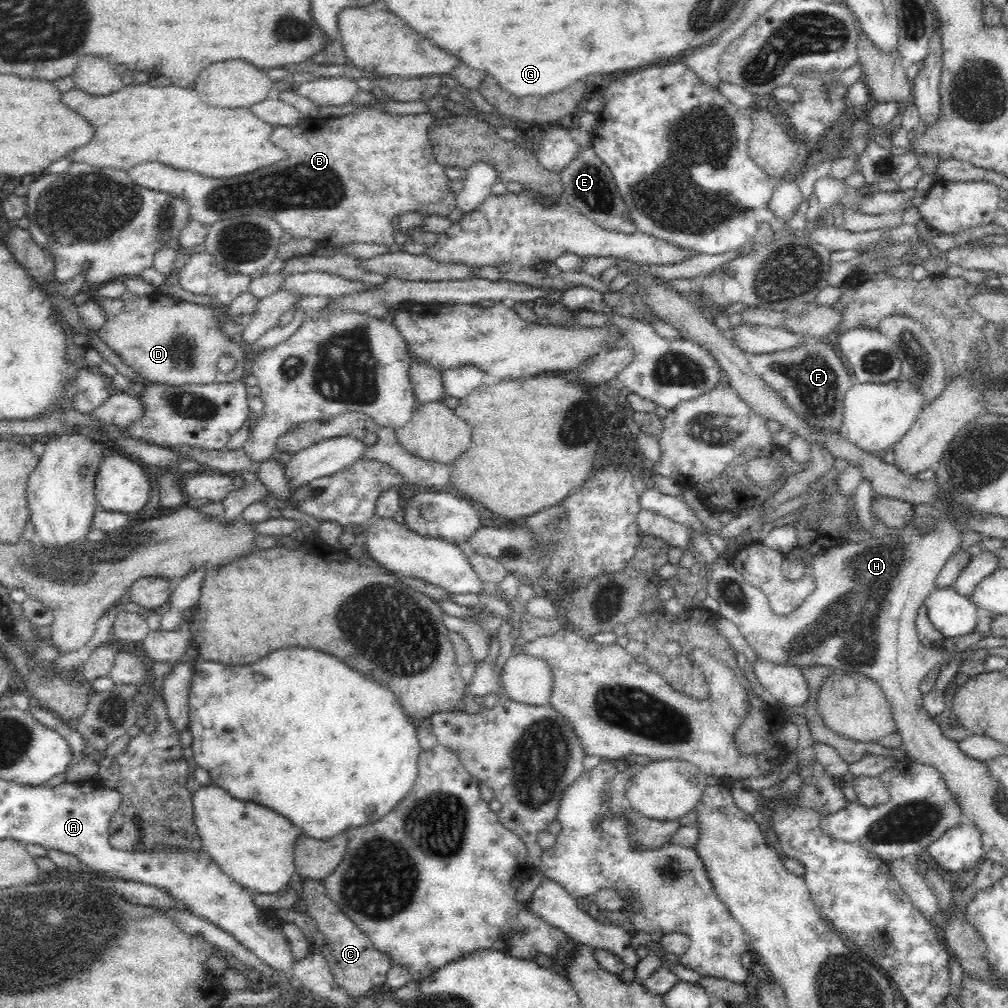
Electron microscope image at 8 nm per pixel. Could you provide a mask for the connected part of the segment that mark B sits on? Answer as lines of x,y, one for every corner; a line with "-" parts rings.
365,108
355,113
348,114
347,116
329,119
318,116
304,117
299,125
291,127
276,126
272,132
270,132
269,139
272,141
272,144
278,146
278,148
282,149
286,153
284,160
279,160
276,164
268,164
268,166
256,168
254,172
248,172
248,174
228,176
221,179
206,178
194,172
180,172
180,170
168,168
168,166
158,164
158,162
138,164
136,168
130,168
130,170
128,170
128,174
130,174
130,180
138,186
159,192
170,192
172,195
184,197
191,208
191,220
201,222
205,226
209,226
215,222
226,220
235,216
258,215
270,217
277,223
280,223
283,233
290,235
290,240
309,238
310,240
316,242
316,244
320,245
320,247
344,246
351,243
385,244
388,247
394,247
395,228
392,226
392,218
394,218
394,216
401,216
411,210
420,212
423,216
428,216
428,214
448,216
454,208
457,208
455,194
451,194
450,189
448,189
448,182
450,181
448,180
448,175
444,173
444,167
438,160
436,160
428,136
429,126
431,125
430,122
433,120
434,118
432,118
432,114
420,113
400,116
392,115
376,108

